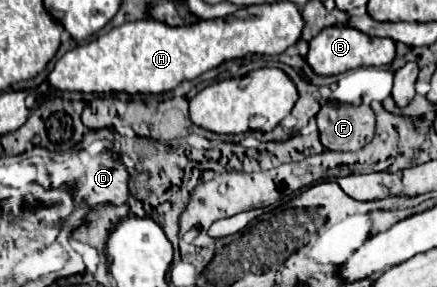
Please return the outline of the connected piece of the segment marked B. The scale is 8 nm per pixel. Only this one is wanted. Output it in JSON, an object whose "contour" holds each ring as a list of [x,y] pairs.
{"contour":[[[328,26],[318,32],[310,40],[310,50],[306,62],[312,66],[316,74],[340,74],[352,68],[360,66],[384,66],[392,64],[396,58],[396,42],[390,42],[390,38],[370,38],[368,34],[362,34],[360,30],[354,30],[352,26]]]}

